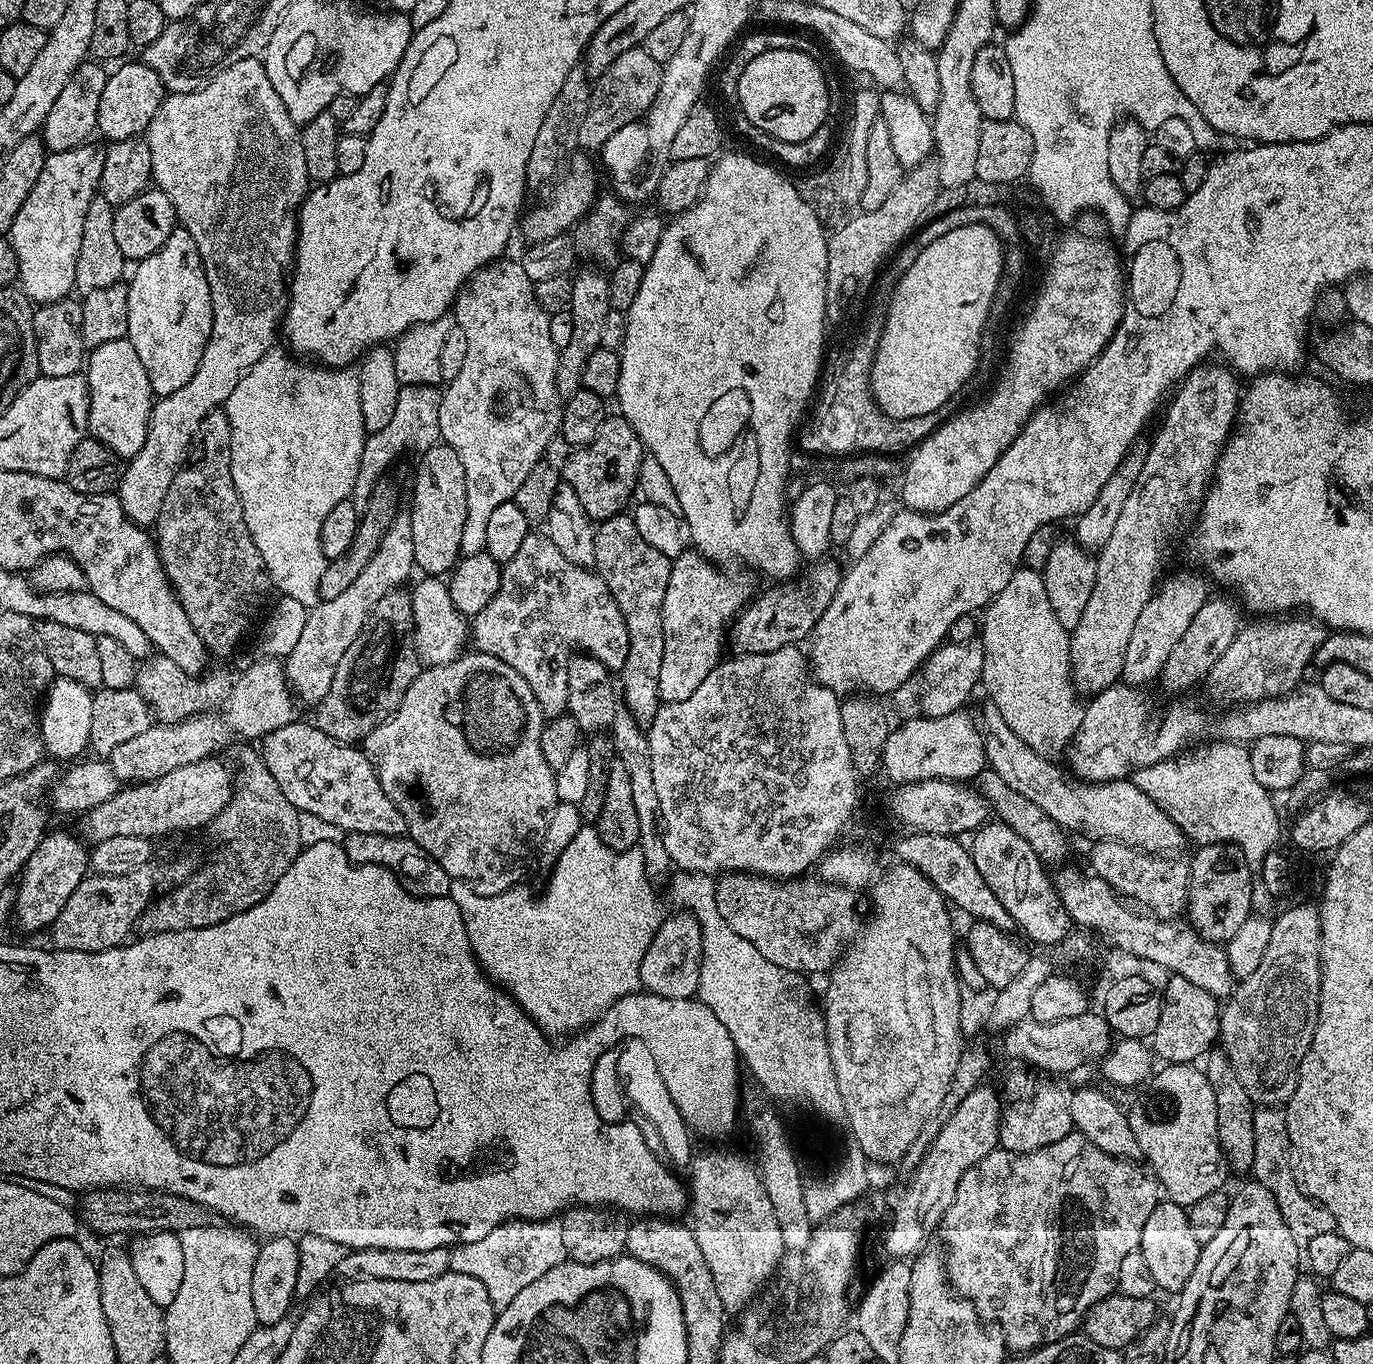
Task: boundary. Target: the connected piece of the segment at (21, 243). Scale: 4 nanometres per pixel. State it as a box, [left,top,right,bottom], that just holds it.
[10,144,104,305]

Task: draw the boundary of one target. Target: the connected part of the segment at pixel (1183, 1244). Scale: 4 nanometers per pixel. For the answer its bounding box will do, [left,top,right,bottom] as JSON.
[1139,1199,1202,1294]

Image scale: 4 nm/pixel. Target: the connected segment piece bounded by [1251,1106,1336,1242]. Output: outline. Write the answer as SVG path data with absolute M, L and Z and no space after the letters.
M1276 1106L1257 1107L1254 1112L1254 1162L1251 1171L1255 1183L1264 1184L1266 1190L1274 1194L1278 1210L1282 1210L1282 1218L1286 1218L1286 1226L1290 1226L1290 1234L1294 1234L1297 1241L1307 1242L1317 1234L1335 1232L1334 1214L1330 1214L1326 1206L1322 1206L1304 1193L1294 1171L1292 1159L1292 1143L1283 1111Z

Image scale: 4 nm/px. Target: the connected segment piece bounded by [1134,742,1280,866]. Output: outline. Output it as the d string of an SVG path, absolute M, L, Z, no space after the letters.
M1216 742L1213 748L1192 756L1189 760L1173 758L1163 760L1149 768L1135 773L1134 783L1161 808L1167 812L1181 828L1189 841L1201 844L1237 844L1253 866L1263 865L1265 858L1277 847L1280 840L1280 816L1276 813L1273 793L1263 788L1256 777L1257 765L1252 764L1252 756L1247 747L1232 742Z

